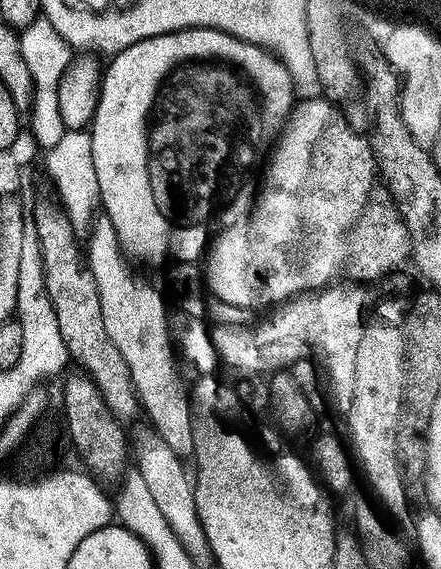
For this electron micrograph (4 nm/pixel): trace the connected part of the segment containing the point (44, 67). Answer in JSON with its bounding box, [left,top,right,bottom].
[19,16,72,150]

